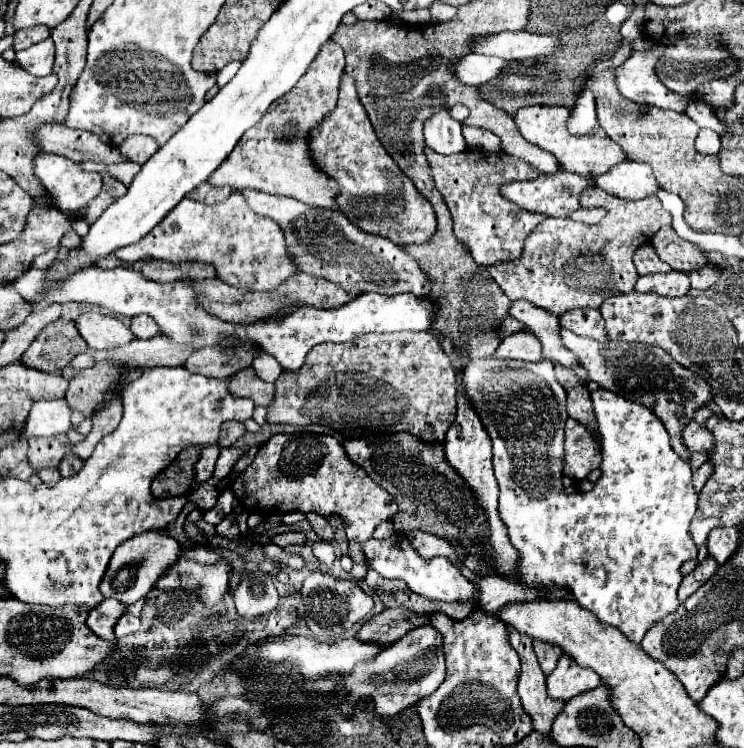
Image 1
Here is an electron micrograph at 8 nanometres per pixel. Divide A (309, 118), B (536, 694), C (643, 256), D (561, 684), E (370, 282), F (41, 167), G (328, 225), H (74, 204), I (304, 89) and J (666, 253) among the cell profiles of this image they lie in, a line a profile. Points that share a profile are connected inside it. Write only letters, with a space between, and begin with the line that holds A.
A I
B
C
D
E G
F H
J

